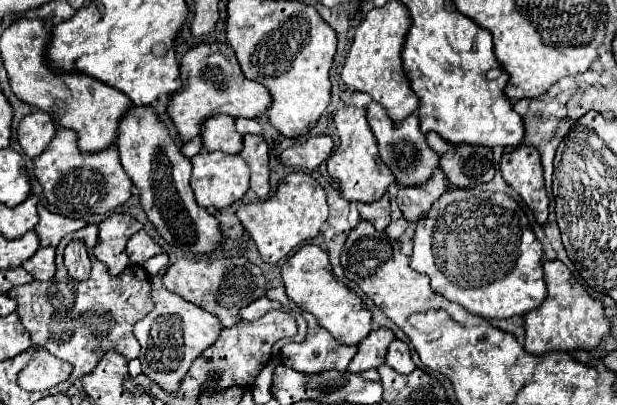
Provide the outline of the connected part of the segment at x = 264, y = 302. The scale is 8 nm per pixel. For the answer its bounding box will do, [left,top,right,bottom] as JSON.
[241,296,283,320]

